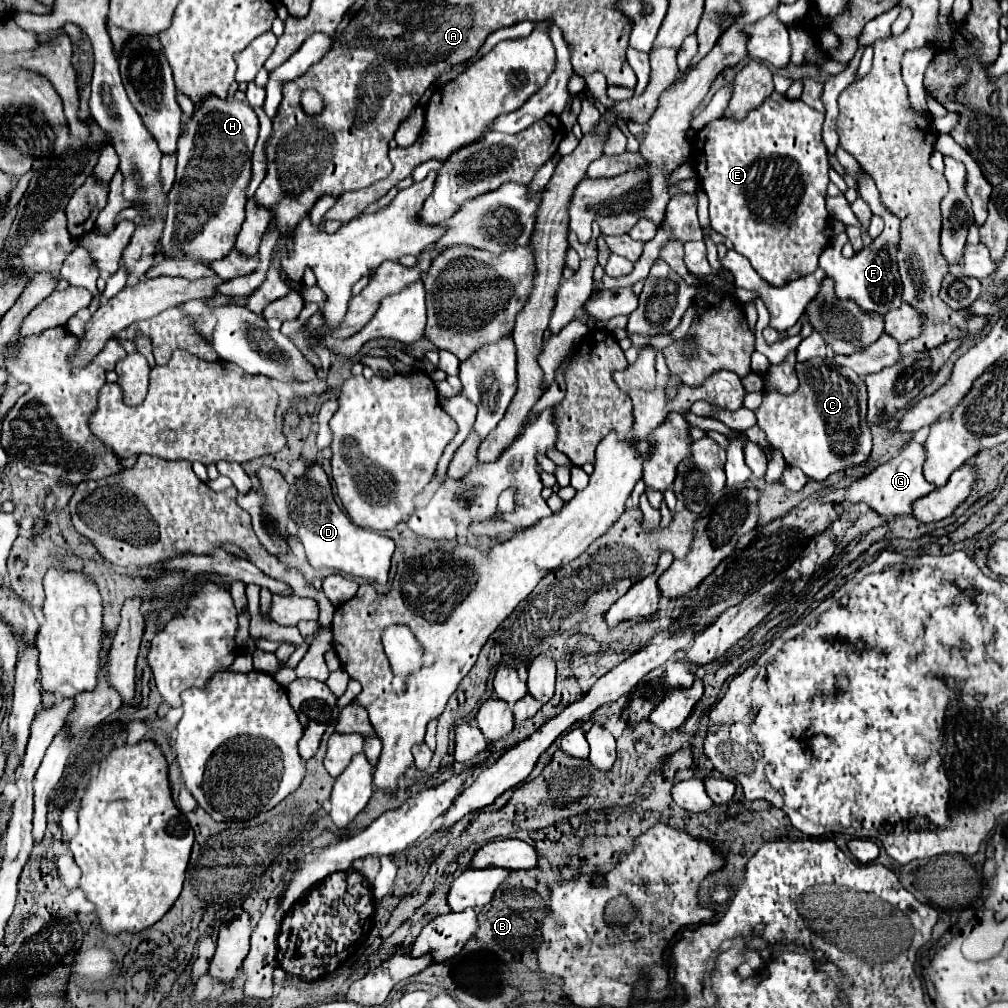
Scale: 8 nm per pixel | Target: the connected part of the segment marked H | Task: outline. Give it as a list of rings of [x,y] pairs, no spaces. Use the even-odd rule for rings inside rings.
[[[209,96],[209,100],[201,100],[195,104],[195,112],[189,120],[183,122],[183,134],[179,136],[177,146],[177,178],[173,188],[167,194],[167,216],[165,230],[161,236],[163,252],[167,256],[191,256],[199,262],[211,262],[225,256],[241,230],[245,220],[245,190],[249,186],[249,156],[253,154],[253,146],[257,142],[259,122],[253,108],[247,102],[239,100],[217,100],[217,96]]]

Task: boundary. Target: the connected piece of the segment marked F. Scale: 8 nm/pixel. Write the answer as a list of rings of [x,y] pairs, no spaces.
[[[869,176],[861,184],[859,194],[865,198],[865,202],[869,204],[873,214],[879,214],[885,220],[883,232],[867,248],[863,248],[859,254],[855,254],[853,258],[845,258],[841,253],[843,245],[848,242],[847,234],[841,233],[833,238],[829,248],[825,248],[825,252],[819,256],[819,268],[825,270],[827,276],[835,280],[837,296],[843,296],[843,298],[857,302],[857,306],[865,312],[877,312],[883,316],[885,312],[897,310],[901,306],[901,276],[899,276],[899,266],[897,266],[901,222],[881,204],[881,198],[875,190],[875,184]]]

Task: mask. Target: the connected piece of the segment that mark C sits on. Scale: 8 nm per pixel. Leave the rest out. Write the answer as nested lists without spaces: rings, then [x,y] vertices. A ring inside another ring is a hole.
[[[821,358],[797,364],[797,374],[797,392],[763,392],[763,404],[755,414],[767,444],[779,450],[789,466],[801,468],[813,480],[825,480],[829,474],[865,462],[871,454],[871,430],[865,420],[865,382],[851,368],[841,368]],[[833,444],[841,444],[841,454],[835,452]]]

